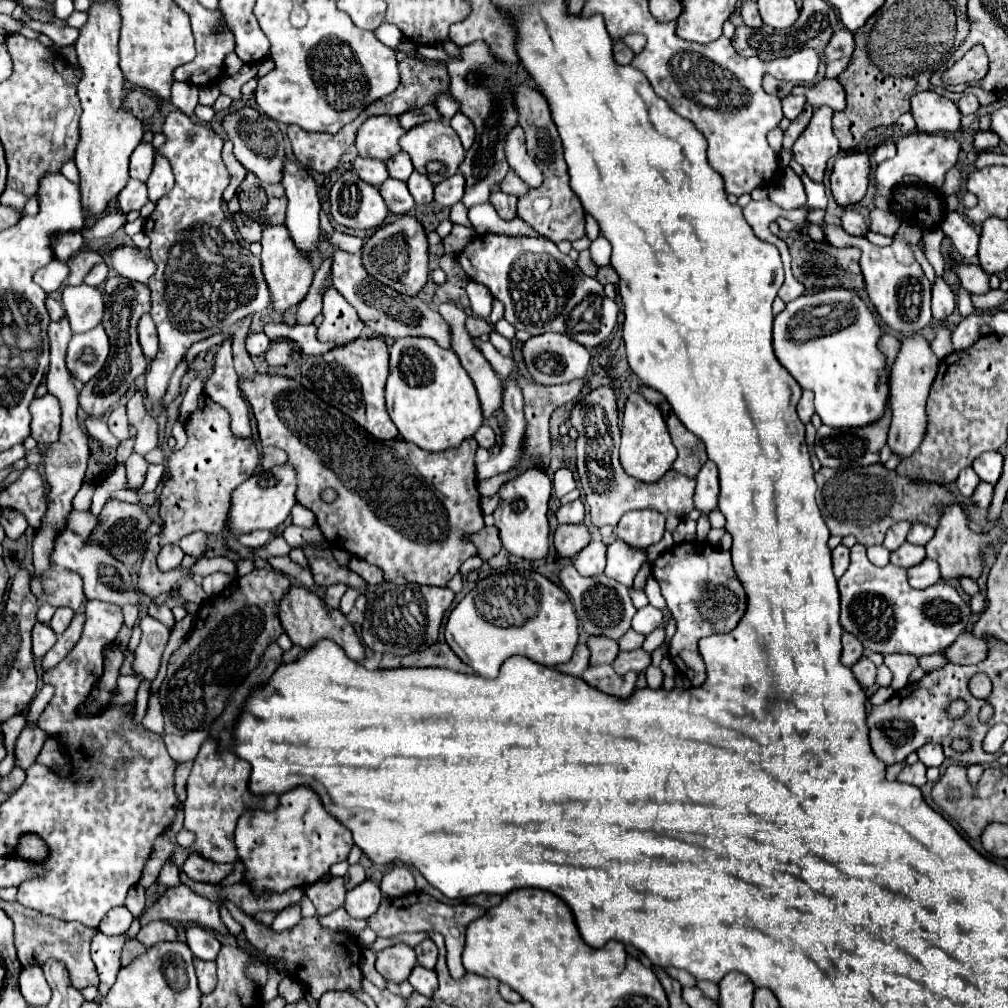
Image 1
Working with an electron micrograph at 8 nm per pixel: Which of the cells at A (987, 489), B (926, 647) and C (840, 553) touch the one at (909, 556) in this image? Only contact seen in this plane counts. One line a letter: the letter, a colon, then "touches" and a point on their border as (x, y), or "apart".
A: apart
B: touches (898, 566)
C: apart

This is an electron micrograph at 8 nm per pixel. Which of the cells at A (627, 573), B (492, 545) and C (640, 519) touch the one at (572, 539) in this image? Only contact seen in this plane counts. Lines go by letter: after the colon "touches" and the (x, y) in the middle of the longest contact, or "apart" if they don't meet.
A: apart
B: apart
C: apart

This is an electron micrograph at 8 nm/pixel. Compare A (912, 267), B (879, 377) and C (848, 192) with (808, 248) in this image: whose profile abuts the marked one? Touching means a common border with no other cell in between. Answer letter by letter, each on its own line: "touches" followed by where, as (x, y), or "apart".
A: touches (858, 261)
B: touches (833, 287)
C: apart

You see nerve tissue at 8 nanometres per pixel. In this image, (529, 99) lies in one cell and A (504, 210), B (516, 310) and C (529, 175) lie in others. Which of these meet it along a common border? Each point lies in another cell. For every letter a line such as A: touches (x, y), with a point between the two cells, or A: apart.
A: touches (516, 207)
B: touches (549, 239)
C: touches (533, 157)

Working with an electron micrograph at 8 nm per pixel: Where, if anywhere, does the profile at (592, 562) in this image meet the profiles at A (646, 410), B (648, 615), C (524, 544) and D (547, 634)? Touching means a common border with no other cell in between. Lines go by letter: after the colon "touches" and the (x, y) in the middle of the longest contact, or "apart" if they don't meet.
A: apart
B: apart
C: apart
D: apart

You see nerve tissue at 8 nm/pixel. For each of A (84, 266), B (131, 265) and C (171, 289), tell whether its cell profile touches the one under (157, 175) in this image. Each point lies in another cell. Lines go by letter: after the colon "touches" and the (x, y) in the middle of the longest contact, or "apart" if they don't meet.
A: apart
B: apart
C: touches (171, 171)

